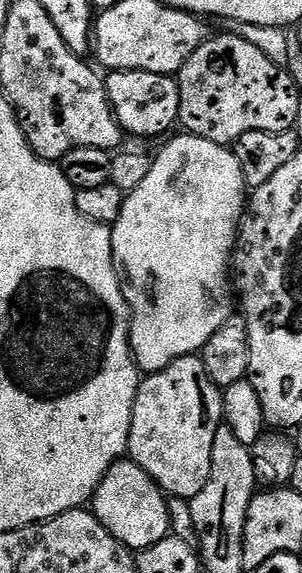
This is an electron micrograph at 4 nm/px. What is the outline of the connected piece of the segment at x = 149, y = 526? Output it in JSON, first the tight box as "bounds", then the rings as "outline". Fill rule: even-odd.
{"bounds":[92,461,171,551],"outline":[[[117,461],[104,475],[100,487],[92,498],[92,512],[120,543],[132,551],[141,551],[160,543],[160,539],[171,536],[168,497],[162,489],[134,461]]]}

